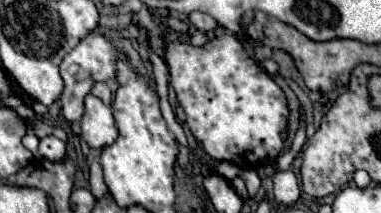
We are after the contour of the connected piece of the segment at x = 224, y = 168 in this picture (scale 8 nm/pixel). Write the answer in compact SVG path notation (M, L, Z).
M219 162L219 164L217 164L217 172L219 172L223 178L233 180L233 178L237 176L237 172L239 172L239 166L233 164L233 162Z

